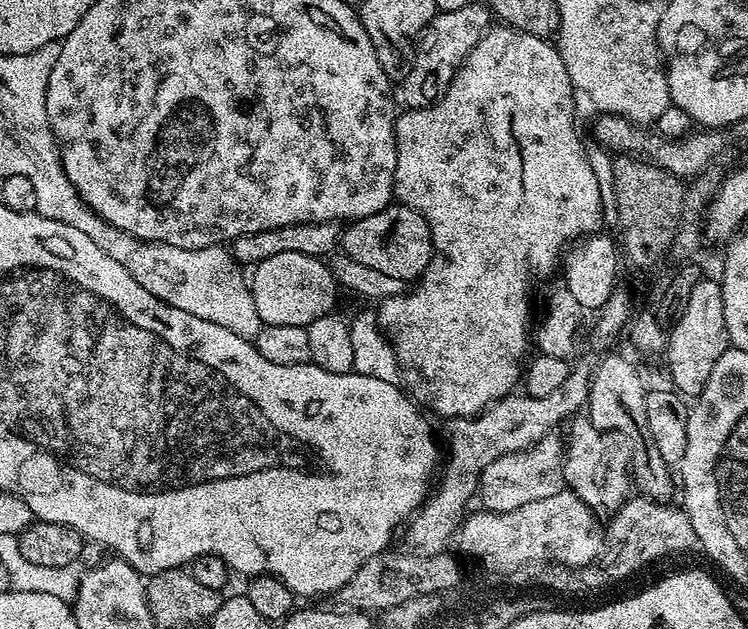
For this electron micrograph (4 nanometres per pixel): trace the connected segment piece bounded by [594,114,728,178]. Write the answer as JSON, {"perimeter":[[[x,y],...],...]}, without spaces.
{"perimeter":[[[600,114],[597,117],[594,137],[596,142],[607,148],[610,153],[643,153],[647,159],[662,170],[681,178],[695,178],[701,175],[707,169],[704,167],[707,166],[708,160],[722,155],[724,147],[728,144],[727,138],[724,137],[725,133],[720,130],[693,130],[688,135],[681,136],[679,140],[672,140],[668,136],[653,134],[647,127],[635,124],[633,120],[627,120],[621,116]]]}

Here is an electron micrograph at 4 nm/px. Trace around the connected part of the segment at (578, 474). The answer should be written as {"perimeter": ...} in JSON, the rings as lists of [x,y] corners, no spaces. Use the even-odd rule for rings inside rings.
{"perimeter":[[[580,419],[571,421],[572,429],[569,430],[568,436],[566,435],[563,483],[578,500],[592,509],[597,517],[604,518],[619,511],[629,499],[628,491],[633,491],[634,481],[630,475],[630,444],[623,435],[603,432],[598,426],[594,426],[590,419]]]}

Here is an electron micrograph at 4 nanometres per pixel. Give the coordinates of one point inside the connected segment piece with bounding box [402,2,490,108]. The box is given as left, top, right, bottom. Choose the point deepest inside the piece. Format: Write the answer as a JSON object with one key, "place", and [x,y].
{"place":[445,42]}

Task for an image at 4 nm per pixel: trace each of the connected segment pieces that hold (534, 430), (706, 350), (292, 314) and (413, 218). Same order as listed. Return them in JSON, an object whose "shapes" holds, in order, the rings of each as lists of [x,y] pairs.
{"shapes":[[[[584,354],[582,356],[577,355],[573,362],[571,363],[572,368],[570,374],[566,376],[565,381],[562,382],[561,386],[558,386],[557,389],[553,391],[553,393],[546,394],[543,398],[538,398],[537,396],[529,396],[527,393],[524,392],[511,392],[508,395],[504,396],[502,399],[496,401],[491,405],[489,408],[485,408],[479,416],[458,416],[452,419],[449,419],[447,421],[448,424],[448,452],[446,448],[446,459],[443,461],[442,464],[442,472],[444,468],[444,477],[439,480],[438,483],[435,485],[434,488],[434,494],[429,495],[428,499],[424,501],[423,505],[416,509],[414,515],[411,517],[410,523],[407,525],[408,528],[408,540],[413,549],[419,553],[435,553],[435,552],[442,552],[445,551],[449,547],[447,545],[451,542],[453,543],[454,537],[459,533],[461,524],[464,523],[464,518],[466,515],[466,509],[469,507],[467,506],[468,503],[471,502],[471,500],[474,500],[474,497],[477,495],[478,489],[479,489],[479,482],[480,482],[480,476],[481,476],[481,470],[484,469],[486,466],[490,464],[490,462],[494,462],[498,456],[504,456],[506,453],[516,453],[520,452],[522,449],[528,448],[532,444],[536,444],[537,441],[539,441],[542,437],[549,435],[555,428],[554,426],[558,425],[562,420],[571,419],[574,415],[577,415],[579,412],[577,412],[579,409],[580,411],[587,405],[588,398],[589,398],[589,390],[590,386],[592,385],[594,374],[596,373],[597,366],[599,364],[599,361],[597,359],[590,359],[588,355]]],[[[701,278],[690,290],[688,301],[679,316],[675,317],[676,324],[666,336],[666,355],[668,368],[672,371],[671,387],[688,398],[699,396],[710,378],[710,370],[718,358],[730,346],[726,330],[726,310],[722,302],[722,290],[719,279]]],[[[289,252],[274,254],[274,258],[266,258],[266,262],[255,265],[251,272],[254,310],[258,310],[261,324],[307,328],[314,318],[322,318],[335,309],[332,307],[336,304],[338,285],[331,267],[321,257]]],[[[399,202],[378,210],[378,214],[351,221],[343,229],[339,247],[343,255],[354,258],[354,262],[362,262],[362,266],[370,266],[405,282],[415,281],[432,261],[432,235],[426,218],[418,214],[418,210]]]]}

